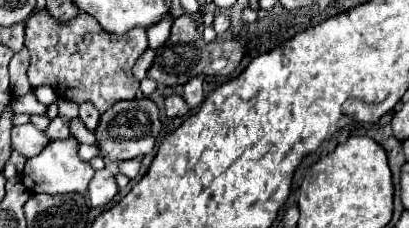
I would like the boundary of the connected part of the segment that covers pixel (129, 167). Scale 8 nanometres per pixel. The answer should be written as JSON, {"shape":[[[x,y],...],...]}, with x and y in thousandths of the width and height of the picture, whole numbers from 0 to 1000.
{"shape":[[[306,702],[306,711],[296,711],[296,754],[301,763],[311,763],[315,781],[335,781],[335,763],[340,763],[340,737],[345,737],[345,702]]]}

